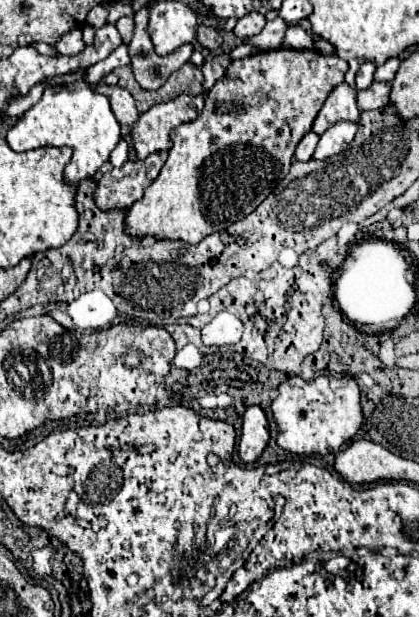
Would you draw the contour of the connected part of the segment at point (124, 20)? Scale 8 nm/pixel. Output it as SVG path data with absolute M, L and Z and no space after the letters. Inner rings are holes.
M121 17L121 19L115 23L115 27L119 29L123 43L127 45L127 43L131 41L131 35L133 35L133 17Z

